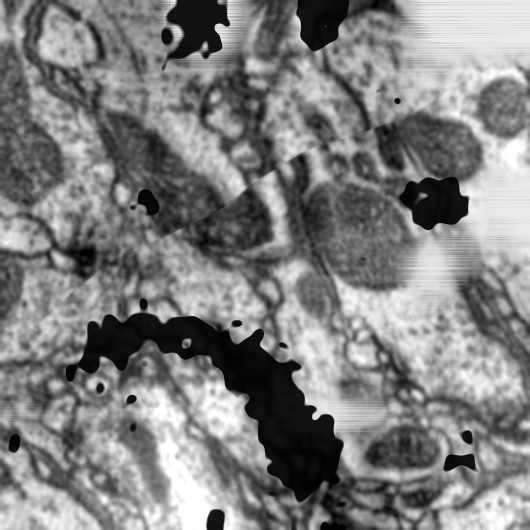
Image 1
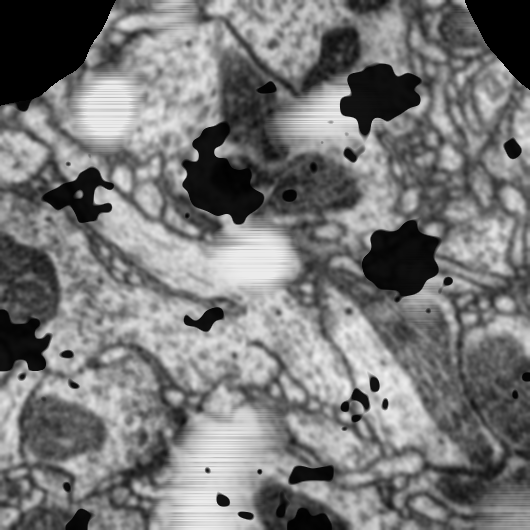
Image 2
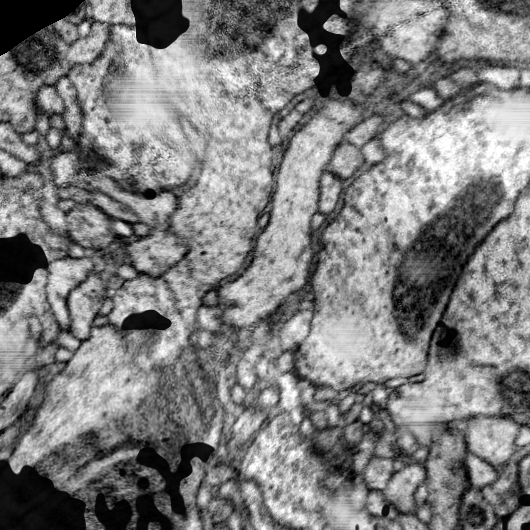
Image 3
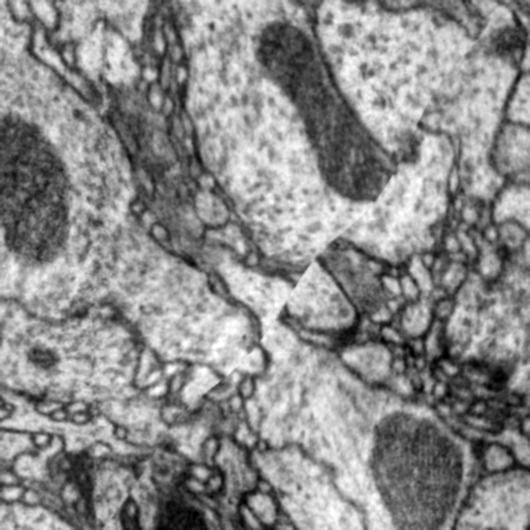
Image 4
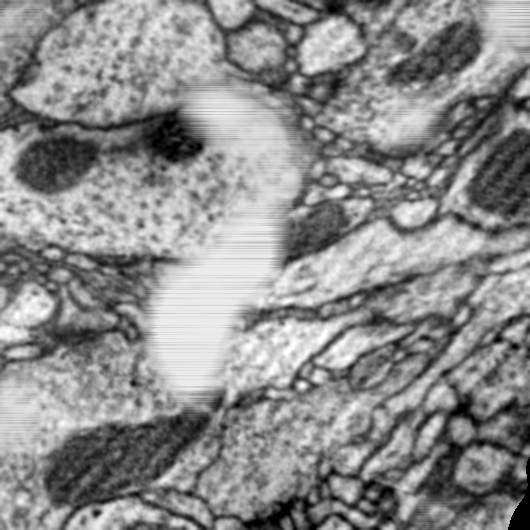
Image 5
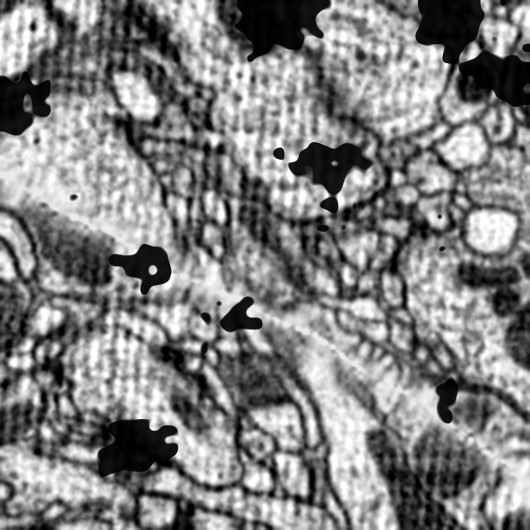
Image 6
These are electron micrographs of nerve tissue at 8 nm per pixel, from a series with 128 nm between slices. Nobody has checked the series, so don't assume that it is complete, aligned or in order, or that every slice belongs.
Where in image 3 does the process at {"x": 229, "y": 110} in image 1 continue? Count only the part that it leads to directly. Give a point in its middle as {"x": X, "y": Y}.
{"x": 345, "y": 159}

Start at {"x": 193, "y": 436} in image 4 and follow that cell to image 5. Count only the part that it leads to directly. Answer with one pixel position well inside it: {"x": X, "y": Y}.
{"x": 390, "y": 456}

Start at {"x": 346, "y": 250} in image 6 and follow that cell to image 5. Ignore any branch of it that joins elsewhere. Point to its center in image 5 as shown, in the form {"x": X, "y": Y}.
{"x": 355, "y": 170}

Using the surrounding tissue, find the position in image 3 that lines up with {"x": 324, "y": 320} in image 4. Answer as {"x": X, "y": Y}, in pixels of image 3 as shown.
{"x": 214, "y": 318}

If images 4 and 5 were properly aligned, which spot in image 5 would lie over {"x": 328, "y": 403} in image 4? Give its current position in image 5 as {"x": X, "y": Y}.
{"x": 438, "y": 261}

